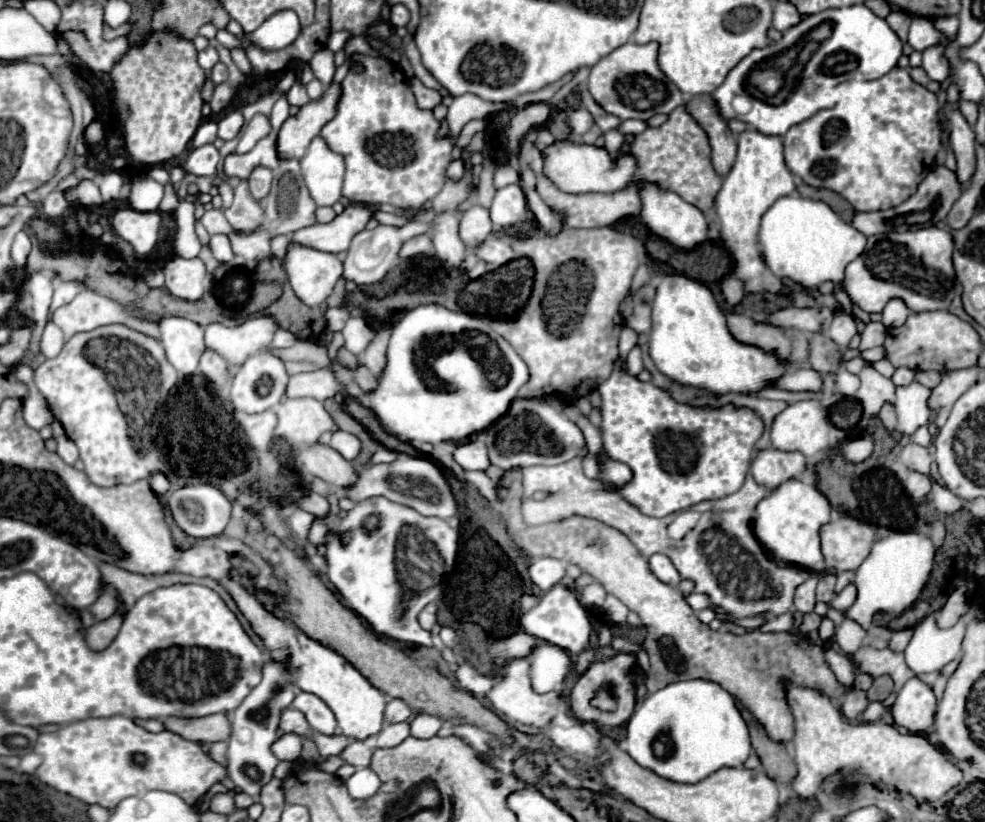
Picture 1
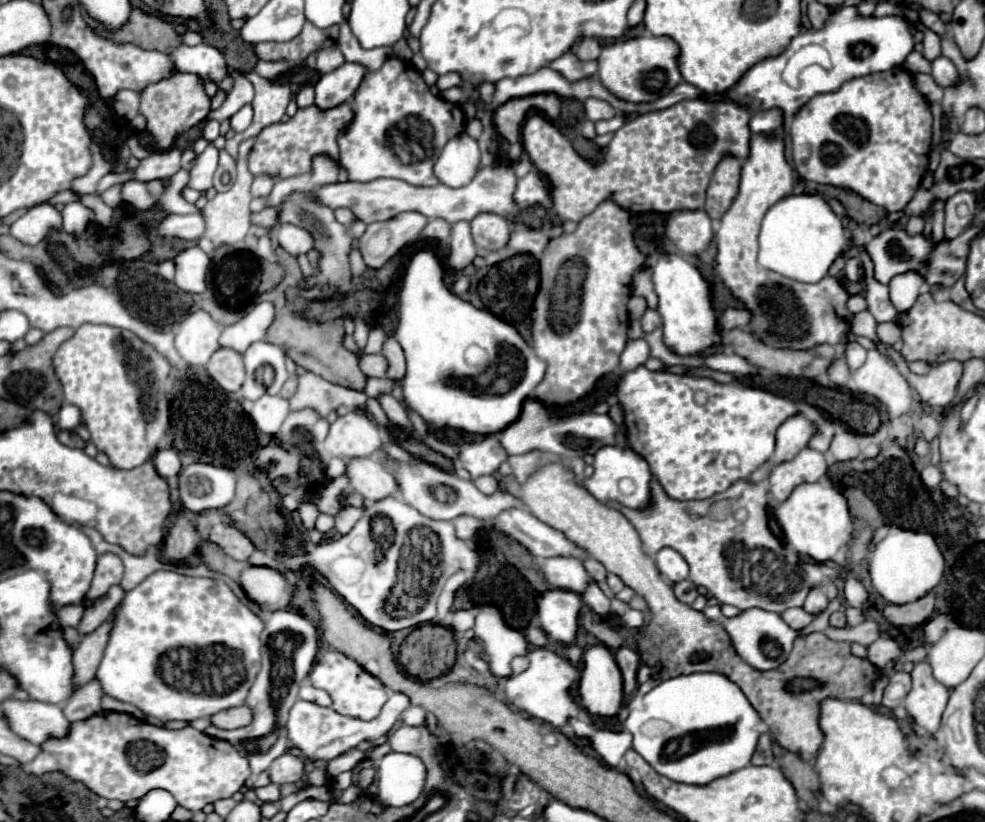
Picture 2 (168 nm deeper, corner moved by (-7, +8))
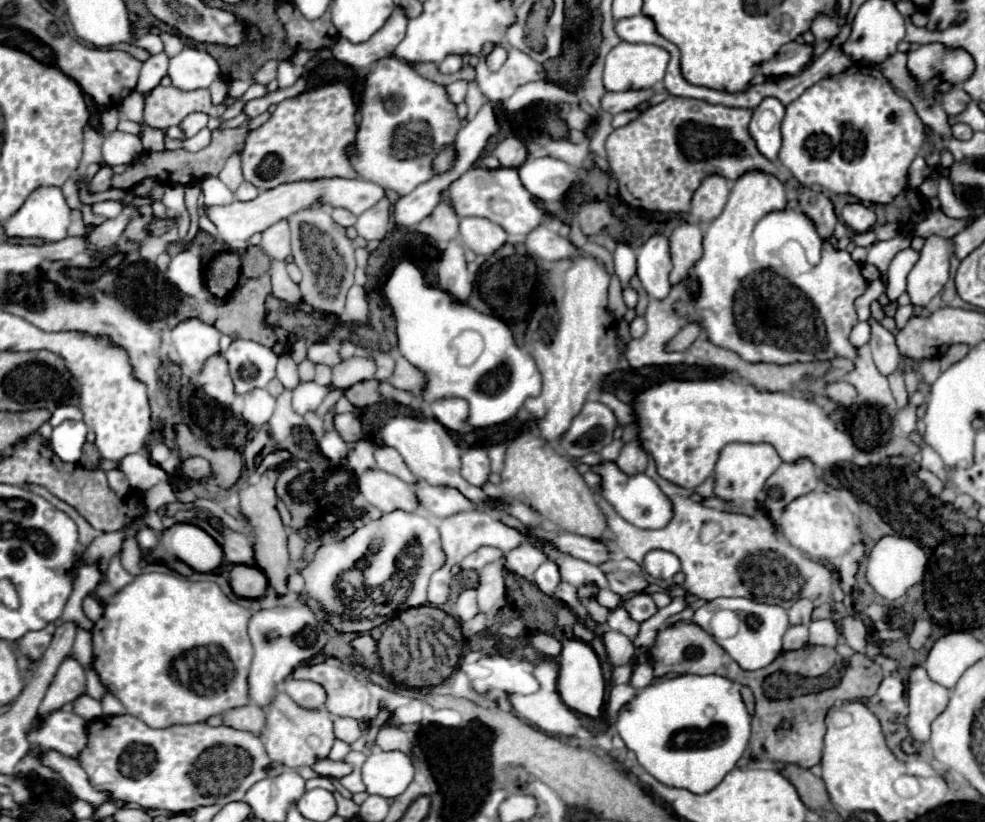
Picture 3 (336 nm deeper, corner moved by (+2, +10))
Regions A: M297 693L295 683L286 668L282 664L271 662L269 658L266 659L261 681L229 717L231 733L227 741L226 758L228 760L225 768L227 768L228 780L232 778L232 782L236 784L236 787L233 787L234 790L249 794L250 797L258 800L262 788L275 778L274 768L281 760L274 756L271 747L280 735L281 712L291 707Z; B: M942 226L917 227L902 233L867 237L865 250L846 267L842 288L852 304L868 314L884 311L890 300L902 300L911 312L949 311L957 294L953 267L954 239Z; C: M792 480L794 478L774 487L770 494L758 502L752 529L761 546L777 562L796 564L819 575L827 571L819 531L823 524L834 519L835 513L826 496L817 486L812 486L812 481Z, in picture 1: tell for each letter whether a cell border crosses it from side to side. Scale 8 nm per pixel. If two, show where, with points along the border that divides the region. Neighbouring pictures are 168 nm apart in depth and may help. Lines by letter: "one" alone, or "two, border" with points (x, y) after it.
A: one
B: one
C: one

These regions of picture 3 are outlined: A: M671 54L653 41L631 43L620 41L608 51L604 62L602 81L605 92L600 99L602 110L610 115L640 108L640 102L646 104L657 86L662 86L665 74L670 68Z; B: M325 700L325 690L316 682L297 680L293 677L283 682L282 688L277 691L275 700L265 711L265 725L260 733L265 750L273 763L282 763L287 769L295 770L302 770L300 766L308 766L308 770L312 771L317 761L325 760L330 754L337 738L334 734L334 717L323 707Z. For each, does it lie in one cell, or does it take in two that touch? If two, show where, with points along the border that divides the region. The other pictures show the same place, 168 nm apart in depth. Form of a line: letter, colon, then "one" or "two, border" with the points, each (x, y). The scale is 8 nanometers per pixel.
A: two, border (653, 90), (645, 88), (607, 92)
B: two, border (281, 689), (303, 707), (322, 707)

